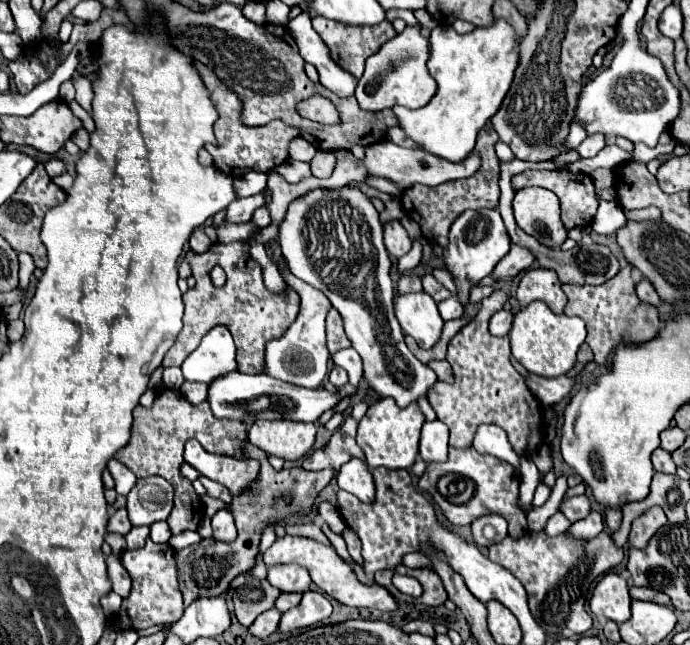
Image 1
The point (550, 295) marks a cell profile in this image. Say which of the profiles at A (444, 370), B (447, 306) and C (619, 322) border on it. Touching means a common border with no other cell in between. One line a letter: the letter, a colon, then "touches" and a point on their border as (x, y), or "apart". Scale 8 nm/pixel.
A: apart
B: apart
C: touches (566, 297)

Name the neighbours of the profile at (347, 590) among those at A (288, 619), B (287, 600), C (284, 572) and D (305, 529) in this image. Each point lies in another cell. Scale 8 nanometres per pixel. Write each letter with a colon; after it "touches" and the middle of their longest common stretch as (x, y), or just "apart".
A: touches (324, 593)
B: apart
C: touches (296, 563)
D: touches (310, 538)

